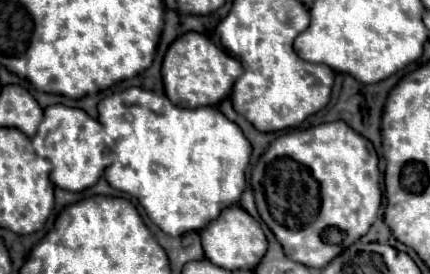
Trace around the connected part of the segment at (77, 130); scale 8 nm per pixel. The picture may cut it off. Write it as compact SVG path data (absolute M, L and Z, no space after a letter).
M55 104L45 108L45 118L39 124L36 135L32 138L33 150L35 150L35 158L37 160L45 160L51 162L51 170L49 170L49 178L53 182L53 208L54 208L54 191L55 188L69 190L69 192L79 192L79 190L87 190L91 188L105 170L105 162L103 162L103 150L105 150L105 140L103 140L103 126L93 120L87 112L79 110L79 108L69 108L63 104Z

